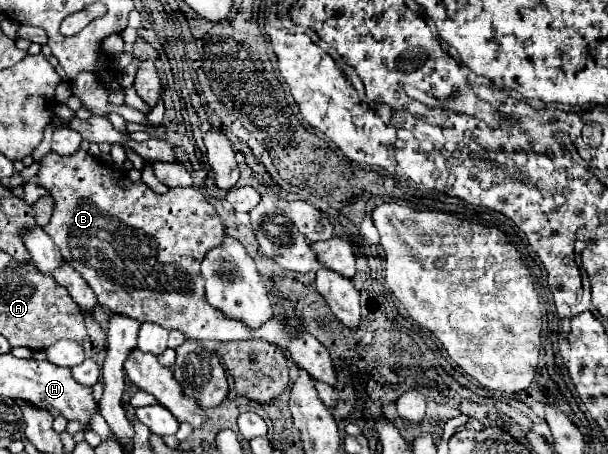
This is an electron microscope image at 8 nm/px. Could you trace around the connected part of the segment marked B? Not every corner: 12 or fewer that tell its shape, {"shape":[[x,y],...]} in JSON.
{"shape":[[81,148],[49,150],[43,230],[99,304],[191,340],[263,338],[337,384],[309,332],[207,304],[223,244],[197,188],[155,194]]}

